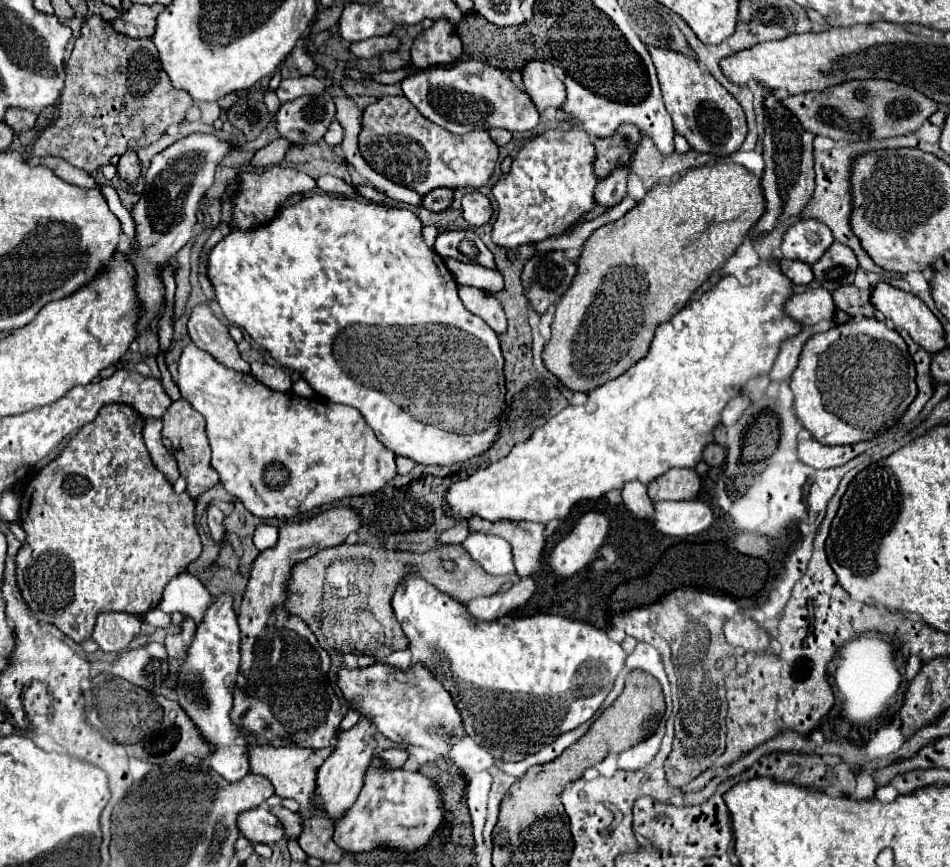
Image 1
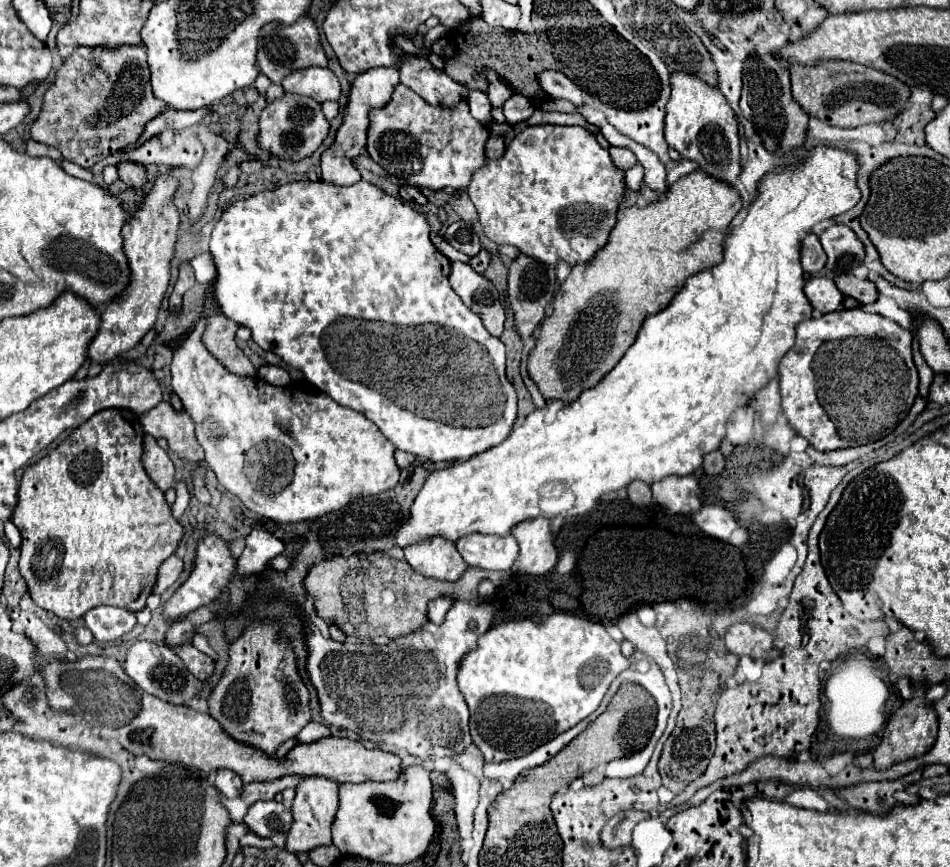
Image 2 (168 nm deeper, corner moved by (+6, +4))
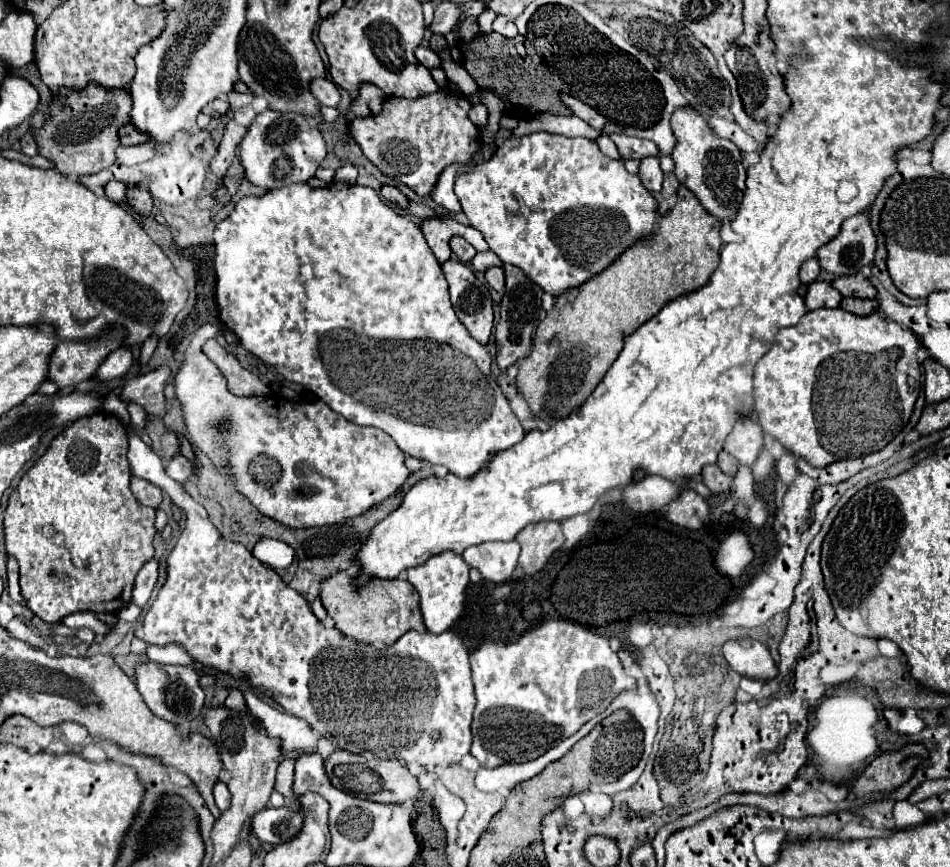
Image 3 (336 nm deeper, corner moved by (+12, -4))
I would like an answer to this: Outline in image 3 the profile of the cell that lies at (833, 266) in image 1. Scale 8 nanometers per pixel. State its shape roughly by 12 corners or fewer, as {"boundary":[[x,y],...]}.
{"boundary":[[868,212],[818,250],[822,270],[846,276],[874,260]]}

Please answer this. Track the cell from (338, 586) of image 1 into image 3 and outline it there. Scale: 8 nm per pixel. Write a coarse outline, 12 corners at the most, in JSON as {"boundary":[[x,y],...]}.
{"boundary":[[402,578],[350,592],[320,588],[334,626],[358,642],[394,644],[424,632],[418,592]]}

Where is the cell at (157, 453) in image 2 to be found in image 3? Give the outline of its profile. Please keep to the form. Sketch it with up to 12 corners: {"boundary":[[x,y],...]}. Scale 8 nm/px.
{"boundary":[[132,478],[132,494],[144,506],[158,508],[162,490]]}

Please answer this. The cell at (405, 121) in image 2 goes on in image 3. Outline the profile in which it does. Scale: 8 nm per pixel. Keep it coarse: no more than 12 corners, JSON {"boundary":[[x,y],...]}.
{"boundary":[[388,96],[350,132],[386,176],[428,196],[480,146],[468,96]]}

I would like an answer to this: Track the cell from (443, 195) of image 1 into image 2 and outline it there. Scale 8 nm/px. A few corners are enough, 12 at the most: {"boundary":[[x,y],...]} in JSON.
{"boundary":[[416,186],[400,188],[400,196],[406,202],[428,202],[424,192]]}

